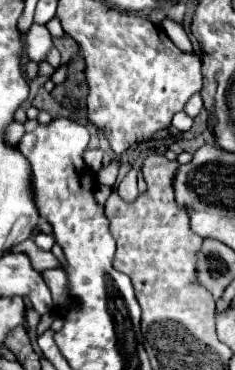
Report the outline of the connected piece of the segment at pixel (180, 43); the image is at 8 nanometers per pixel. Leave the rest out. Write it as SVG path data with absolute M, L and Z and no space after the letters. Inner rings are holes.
M165 19L165 21L161 23L161 27L163 27L165 33L171 37L171 41L175 41L175 45L177 45L179 49L183 49L183 53L193 53L193 45L191 45L185 29L183 29L179 23L175 23L175 21L171 21L171 19Z

